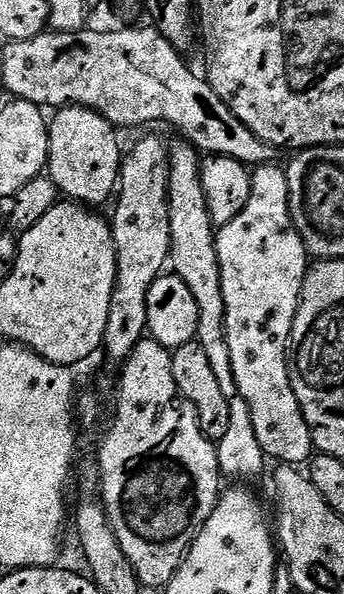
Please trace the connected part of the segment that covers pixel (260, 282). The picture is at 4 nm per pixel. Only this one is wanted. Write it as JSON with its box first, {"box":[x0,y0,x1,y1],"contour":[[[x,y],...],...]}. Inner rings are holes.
{"box":[216,163,314,466],"contour":[[[269,163],[252,169],[250,199],[236,218],[219,226],[216,254],[222,275],[222,299],[226,303],[224,322],[226,347],[230,347],[230,367],[234,367],[234,383],[238,383],[238,391],[242,399],[246,399],[246,407],[250,407],[250,419],[254,419],[258,443],[262,443],[265,458],[272,460],[273,457],[280,465],[303,466],[311,462],[314,446],[310,427],[294,395],[288,367],[292,328],[298,315],[304,277],[310,268],[310,254],[288,210],[288,175],[283,164]]]}

